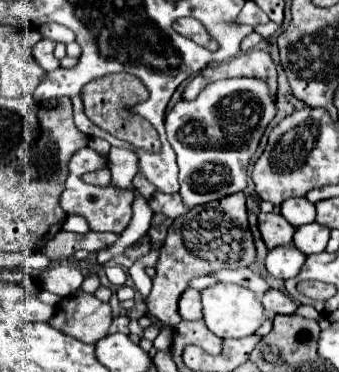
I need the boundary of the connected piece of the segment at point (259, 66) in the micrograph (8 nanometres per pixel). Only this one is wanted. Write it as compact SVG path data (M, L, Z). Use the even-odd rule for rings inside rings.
M251 49L249 53L241 53L231 61L203 69L185 87L183 99L195 99L195 95L203 87L207 87L209 83L213 83L217 79L225 79L225 77L259 77L259 79L265 79L269 83L273 93L277 91L277 69L275 69L275 63L271 61L269 53L259 51L259 49Z

